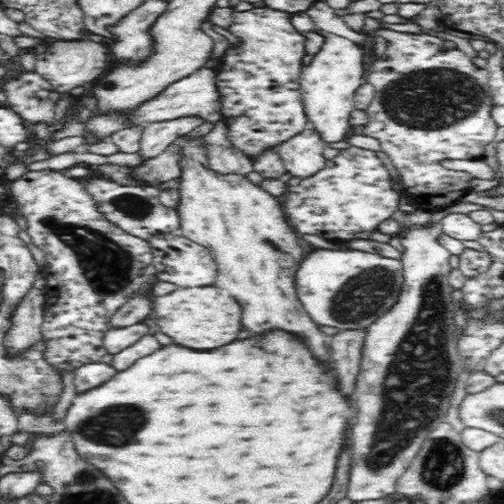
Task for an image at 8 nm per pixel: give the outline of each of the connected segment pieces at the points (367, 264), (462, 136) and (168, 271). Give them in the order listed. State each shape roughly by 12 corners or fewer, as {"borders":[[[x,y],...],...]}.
{"borders":[[[307,252],[302,306],[320,326],[365,329],[392,308],[401,259]],[[391,29],[362,134],[418,208],[470,191],[444,163],[495,138],[488,71]],[[181,233],[148,242],[158,280],[212,286],[216,262]]]}

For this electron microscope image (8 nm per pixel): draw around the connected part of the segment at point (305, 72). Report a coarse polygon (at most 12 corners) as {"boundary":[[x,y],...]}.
{"boundary":[[326,42],[299,80],[308,128],[346,140],[364,51]]}

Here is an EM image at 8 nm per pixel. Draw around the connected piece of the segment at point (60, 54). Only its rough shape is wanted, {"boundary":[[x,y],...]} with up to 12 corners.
{"boundary":[[88,40],[38,49],[34,71],[54,92],[96,82],[109,48]]}

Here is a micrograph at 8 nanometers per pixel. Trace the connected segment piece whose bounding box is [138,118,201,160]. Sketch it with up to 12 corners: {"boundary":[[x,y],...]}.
{"boundary":[[198,118],[148,123],[138,153],[143,160],[198,128]]}

